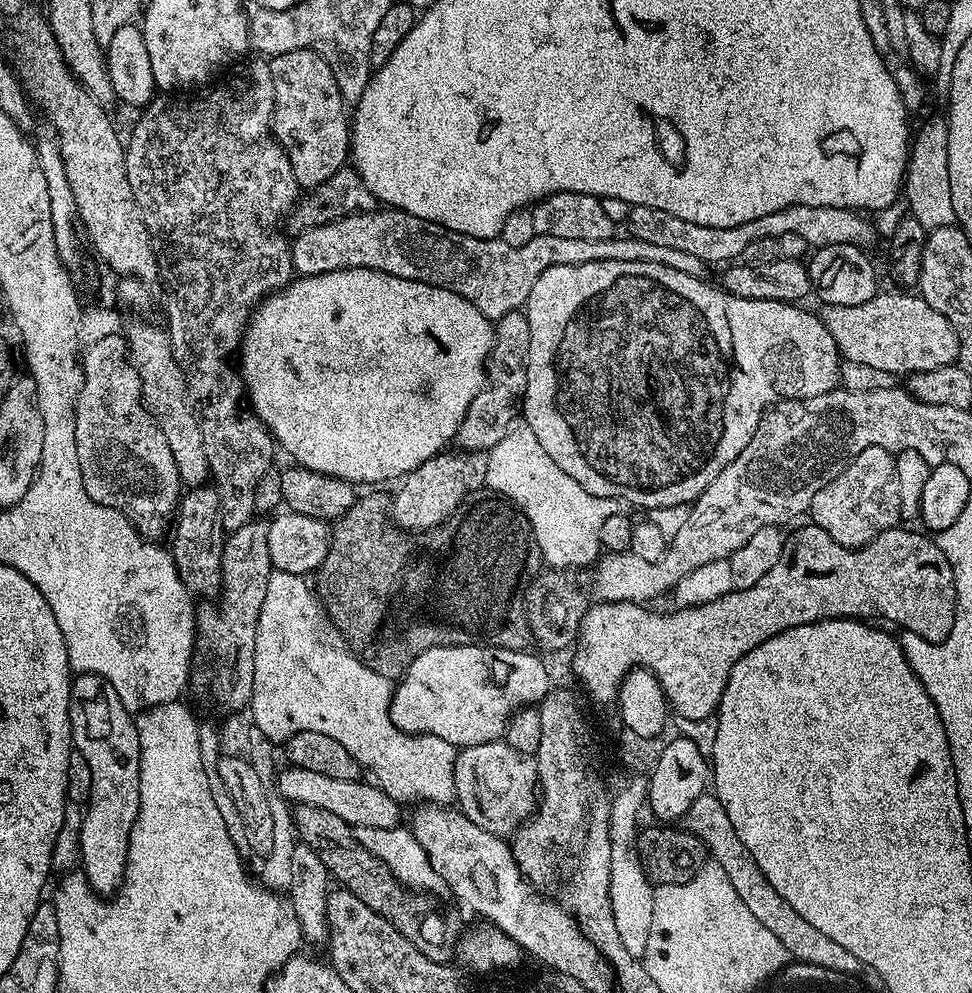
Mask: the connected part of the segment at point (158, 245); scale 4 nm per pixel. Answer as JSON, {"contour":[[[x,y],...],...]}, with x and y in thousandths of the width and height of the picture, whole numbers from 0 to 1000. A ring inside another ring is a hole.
{"contour":[[[259,58],[252,68],[244,67],[244,73],[236,72],[227,85],[219,84],[213,91],[203,92],[201,95],[160,95],[152,102],[148,113],[140,121],[136,134],[130,137],[128,162],[130,163],[130,179],[134,179],[134,191],[138,191],[138,203],[142,203],[142,211],[146,216],[146,224],[150,224],[150,232],[156,241],[156,251],[163,264],[165,273],[163,282],[169,285],[169,314],[173,317],[171,333],[173,346],[177,349],[177,359],[189,378],[193,404],[202,414],[204,433],[210,438],[210,456],[214,462],[216,483],[223,495],[224,506],[227,507],[227,526],[230,527],[231,537],[245,534],[253,530],[255,525],[264,519],[261,510],[261,491],[265,481],[273,477],[276,471],[281,470],[280,451],[282,444],[280,436],[275,429],[263,420],[258,410],[253,409],[253,396],[251,385],[242,370],[235,368],[235,359],[242,360],[247,349],[247,342],[251,339],[251,331],[255,329],[255,321],[259,319],[259,311],[276,297],[284,294],[301,281],[300,248],[297,239],[288,235],[288,221],[297,217],[298,210],[307,201],[307,186],[296,157],[280,135],[280,112],[282,111],[282,79],[280,65],[275,59]]]}

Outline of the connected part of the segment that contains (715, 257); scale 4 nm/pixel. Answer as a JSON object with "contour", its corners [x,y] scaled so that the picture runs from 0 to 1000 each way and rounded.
{"contour":[[[650,206],[645,233],[660,244],[673,244],[673,248],[685,248],[693,252],[703,252],[706,256],[714,256],[714,260],[722,260],[729,268],[748,267],[756,263],[777,242],[797,240],[810,235],[821,235],[836,250],[849,250],[855,246],[882,246],[884,250],[896,251],[901,242],[901,230],[884,212],[858,207],[813,207],[809,211],[800,211],[796,216],[788,216],[788,220],[780,220],[776,224],[767,224],[763,228],[736,230],[735,228],[718,228],[714,224],[706,224],[706,220],[697,220],[693,216],[685,216],[685,211],[673,211],[673,207]]]}

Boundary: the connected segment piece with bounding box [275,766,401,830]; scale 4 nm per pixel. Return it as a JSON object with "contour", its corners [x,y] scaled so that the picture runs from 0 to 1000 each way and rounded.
{"contour":[[[293,772],[293,777],[284,785],[283,797],[295,806],[297,811],[314,810],[327,812],[327,816],[340,816],[348,820],[352,828],[362,831],[367,836],[397,836],[413,829],[413,811],[401,804],[386,789],[373,790],[373,784],[357,785],[356,783],[335,783],[335,779],[323,779],[323,775]]]}

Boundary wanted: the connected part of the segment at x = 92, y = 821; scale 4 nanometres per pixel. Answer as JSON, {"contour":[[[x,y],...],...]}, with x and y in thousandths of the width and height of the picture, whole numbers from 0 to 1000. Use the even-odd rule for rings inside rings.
{"contour":[[[92,677],[75,684],[72,727],[77,756],[88,763],[95,784],[93,804],[85,815],[81,869],[96,898],[115,900],[128,889],[134,840],[144,815],[144,736],[117,691]]]}

